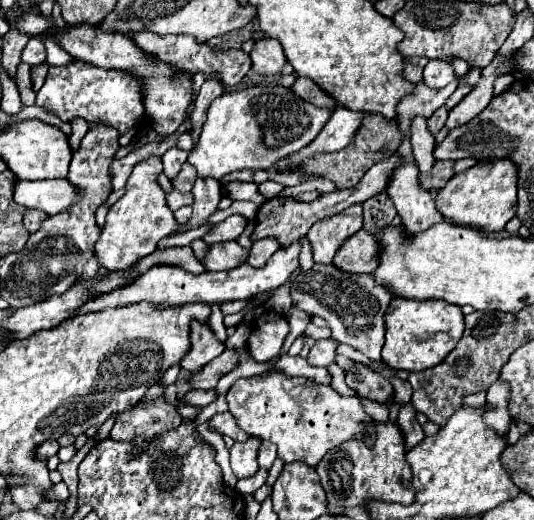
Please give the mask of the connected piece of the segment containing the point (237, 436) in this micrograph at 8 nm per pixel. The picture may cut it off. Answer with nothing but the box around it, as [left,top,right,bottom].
[208,412,250,442]

